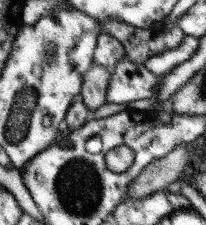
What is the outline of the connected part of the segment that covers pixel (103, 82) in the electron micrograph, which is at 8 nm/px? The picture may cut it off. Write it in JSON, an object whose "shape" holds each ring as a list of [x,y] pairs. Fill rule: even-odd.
{"shape":[[[95,61],[83,74],[80,97],[88,107],[89,113],[106,103],[106,91],[109,80],[110,71]]]}

